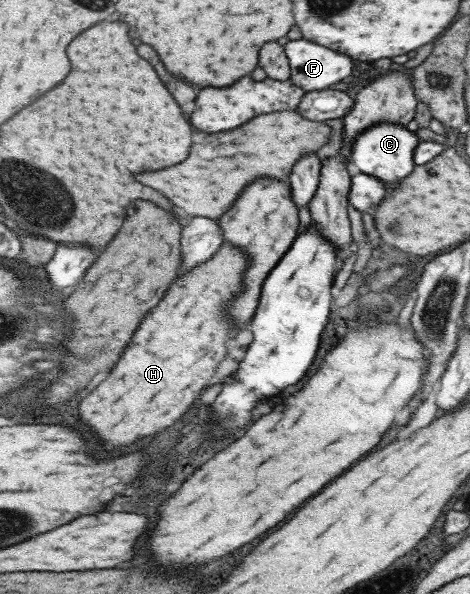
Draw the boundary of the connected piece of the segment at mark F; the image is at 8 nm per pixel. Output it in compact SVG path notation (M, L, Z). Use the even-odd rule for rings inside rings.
M299 38L285 45L290 82L304 92L316 92L341 87L351 73L351 59L322 45Z

